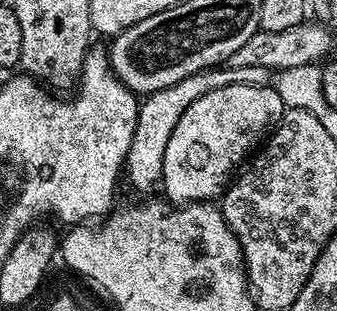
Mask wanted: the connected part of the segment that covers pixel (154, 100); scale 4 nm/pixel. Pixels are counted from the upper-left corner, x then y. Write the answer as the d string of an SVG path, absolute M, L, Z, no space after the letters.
M240 66L211 67L201 73L186 77L169 88L159 89L148 95L139 108L137 126L134 128L133 144L127 153L125 178L139 190L151 190L163 180L163 157L169 145L169 136L177 126L181 113L189 108L194 100L200 99L207 92L216 88L228 87L229 84L253 84L254 86L270 86L273 82L272 71L265 68L241 68Z

